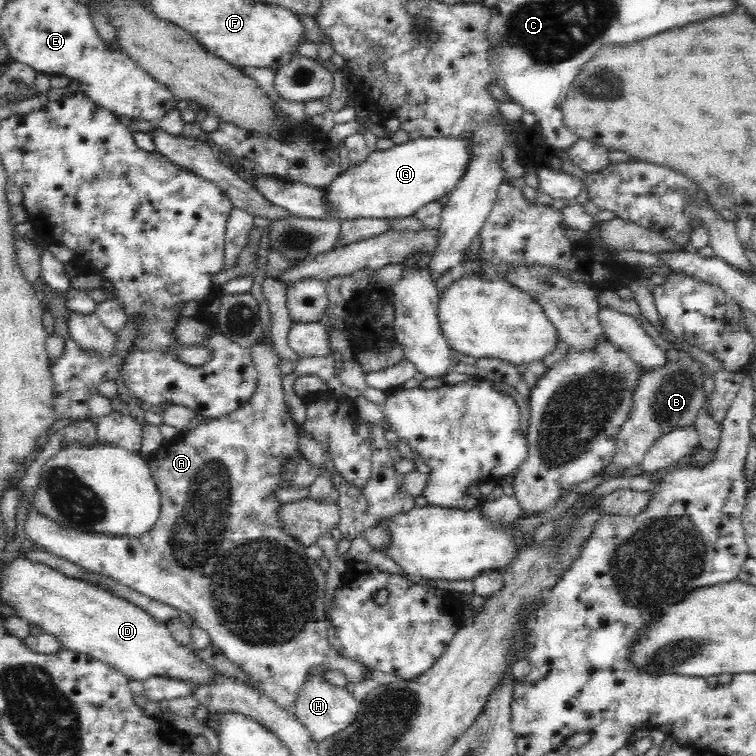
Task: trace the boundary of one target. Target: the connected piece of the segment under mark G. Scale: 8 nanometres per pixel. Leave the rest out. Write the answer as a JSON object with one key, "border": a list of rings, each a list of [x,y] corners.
{"border":[[[438,136],[436,138],[417,138],[416,140],[409,139],[407,142],[402,144],[394,145],[392,148],[383,151],[372,151],[364,162],[361,162],[356,166],[348,166],[348,168],[341,172],[335,179],[334,182],[329,187],[324,188],[326,190],[326,195],[330,199],[331,204],[335,206],[337,218],[339,222],[343,220],[352,220],[352,218],[402,218],[413,216],[422,206],[426,206],[429,202],[438,201],[445,194],[452,193],[456,190],[458,182],[466,174],[469,162],[473,159],[473,145],[474,138],[456,138],[454,136]]]}

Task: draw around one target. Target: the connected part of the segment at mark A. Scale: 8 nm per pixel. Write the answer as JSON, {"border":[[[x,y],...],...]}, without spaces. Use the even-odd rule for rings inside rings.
{"border":[[[260,338],[260,341],[252,345],[251,355],[258,373],[258,390],[254,392],[254,395],[252,395],[252,398],[250,398],[247,404],[244,404],[239,411],[226,414],[218,419],[201,419],[200,424],[198,424],[196,428],[190,431],[186,430],[169,443],[165,442],[147,458],[147,462],[150,464],[150,471],[152,471],[152,478],[160,491],[161,511],[158,520],[154,523],[154,528],[152,528],[148,534],[144,534],[142,538],[129,540],[127,537],[85,534],[81,531],[66,529],[62,527],[61,524],[58,524],[58,522],[50,520],[50,518],[36,508],[35,494],[40,484],[40,474],[42,474],[46,462],[52,460],[52,458],[58,454],[58,451],[65,447],[62,432],[56,432],[48,438],[48,442],[44,445],[43,450],[36,456],[36,460],[32,462],[32,465],[26,470],[26,474],[24,474],[22,480],[20,480],[15,487],[16,491],[24,492],[26,498],[28,498],[28,516],[26,516],[26,520],[24,520],[26,537],[30,538],[34,544],[37,544],[40,549],[44,549],[51,555],[65,558],[96,574],[105,574],[126,585],[128,588],[137,590],[140,594],[145,594],[148,598],[153,598],[158,602],[173,606],[178,610],[182,610],[182,612],[188,612],[195,624],[208,633],[211,643],[217,646],[230,662],[242,668],[242,671],[244,671],[246,675],[250,675],[250,679],[254,682],[259,682],[257,689],[262,692],[262,694],[274,699],[274,702],[277,702],[278,706],[284,710],[292,711],[299,690],[302,688],[302,684],[305,683],[304,680],[309,675],[309,670],[312,666],[324,666],[324,664],[326,664],[327,671],[340,672],[346,678],[346,682],[354,682],[354,684],[358,684],[360,680],[364,680],[366,676],[370,676],[372,669],[368,669],[367,666],[361,662],[355,662],[332,650],[329,643],[329,631],[324,621],[324,596],[326,596],[325,572],[316,561],[306,556],[306,552],[304,551],[306,546],[302,546],[302,543],[298,542],[298,539],[294,539],[292,535],[286,534],[286,531],[282,529],[279,510],[283,504],[274,498],[274,492],[276,492],[278,488],[285,488],[285,484],[289,483],[285,480],[288,464],[290,464],[292,460],[303,456],[302,452],[298,449],[298,430],[300,430],[298,427],[302,426],[302,424],[300,425],[293,422],[286,409],[282,379],[280,379],[280,367],[278,367],[282,359],[277,356],[270,340],[262,340],[262,338]]]}

